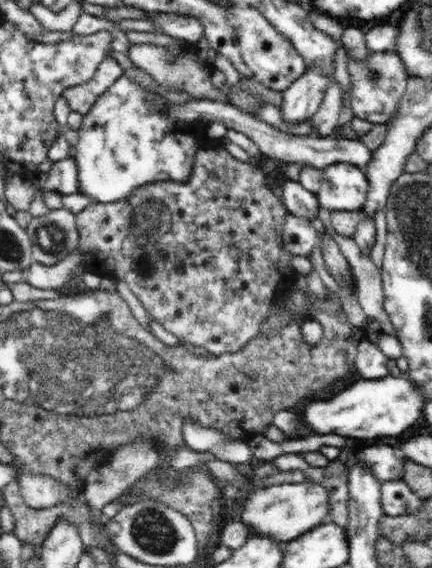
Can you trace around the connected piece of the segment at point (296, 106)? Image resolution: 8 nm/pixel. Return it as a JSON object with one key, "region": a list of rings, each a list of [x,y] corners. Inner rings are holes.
{"region":[[[308,69],[304,75],[290,84],[282,95],[280,110],[288,124],[312,120],[321,106],[328,84],[334,80],[315,69]]]}

